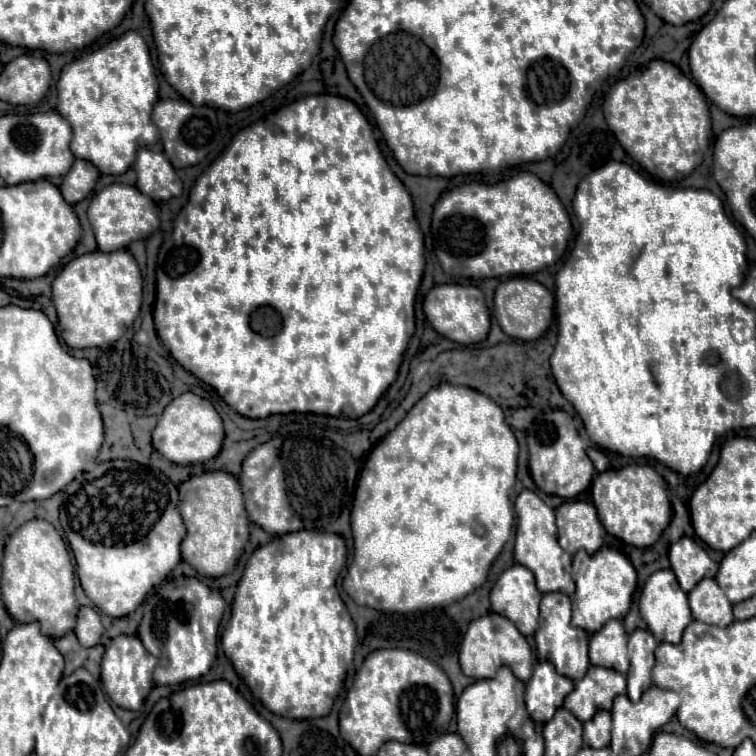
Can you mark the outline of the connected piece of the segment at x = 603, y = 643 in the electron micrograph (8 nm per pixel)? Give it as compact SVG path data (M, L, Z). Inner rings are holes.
M608 620L600 632L590 636L590 662L594 666L604 666L618 670L622 674L628 672L628 656L626 656L626 640L622 620Z

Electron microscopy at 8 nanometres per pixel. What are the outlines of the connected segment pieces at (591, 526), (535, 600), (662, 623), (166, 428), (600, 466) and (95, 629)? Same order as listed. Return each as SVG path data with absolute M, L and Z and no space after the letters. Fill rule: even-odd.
M566 500L556 508L558 542L568 554L586 550L596 552L604 542L604 528L596 516L596 508L584 500Z
M520 564L506 568L490 592L492 612L512 620L524 636L534 634L538 626L540 598L532 572Z
M658 570L646 580L640 594L640 616L647 626L647 629L643 630L652 632L658 642L678 644L682 640L682 632L692 622L692 614L686 592L682 592L682 588L678 586L678 580L672 570Z
M186 392L174 398L164 408L156 428L152 430L154 448L170 462L182 464L182 466L194 464L194 462L206 462L214 458L222 448L222 440L224 440L224 424L220 414L206 398L194 392Z
M590 446L590 448L588 448L588 456L590 456L590 460L594 462L594 466L596 466L598 472L604 472L609 468L609 457L604 453L602 448L599 448L598 446Z
M82 606L78 612L78 624L76 624L74 632L82 646L86 646L86 648L96 646L102 636L102 622L100 622L98 612L90 606Z

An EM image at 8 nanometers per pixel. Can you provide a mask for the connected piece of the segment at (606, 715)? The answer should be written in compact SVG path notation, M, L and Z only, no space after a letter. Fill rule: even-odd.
M596 712L596 716L584 722L584 744L592 748L604 748L610 744L610 712Z

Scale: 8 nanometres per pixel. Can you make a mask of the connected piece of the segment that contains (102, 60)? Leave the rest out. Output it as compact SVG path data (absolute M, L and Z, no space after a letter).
M126 32L118 40L68 62L62 68L56 110L72 124L72 154L96 164L102 174L124 174L136 158L136 150L158 142L158 130L150 118L158 100L156 78L144 40Z

